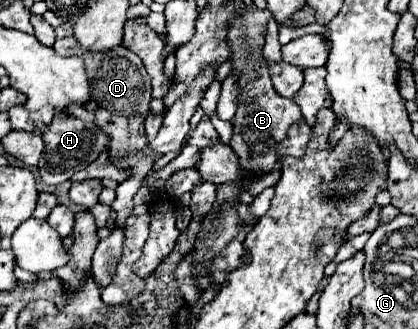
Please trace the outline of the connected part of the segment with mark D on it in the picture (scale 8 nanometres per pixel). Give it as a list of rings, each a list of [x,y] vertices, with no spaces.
[[[64,37],[64,39],[56,39],[54,49],[60,55],[80,55],[86,63],[86,71],[88,71],[88,79],[90,79],[90,87],[92,93],[90,97],[96,101],[96,105],[108,109],[110,113],[116,115],[142,115],[148,117],[150,113],[150,79],[148,73],[144,71],[144,67],[140,65],[138,55],[134,55],[132,51],[128,51],[126,47],[116,47],[114,51],[108,53],[92,53],[92,51],[82,51],[80,45],[74,41],[74,37]]]

